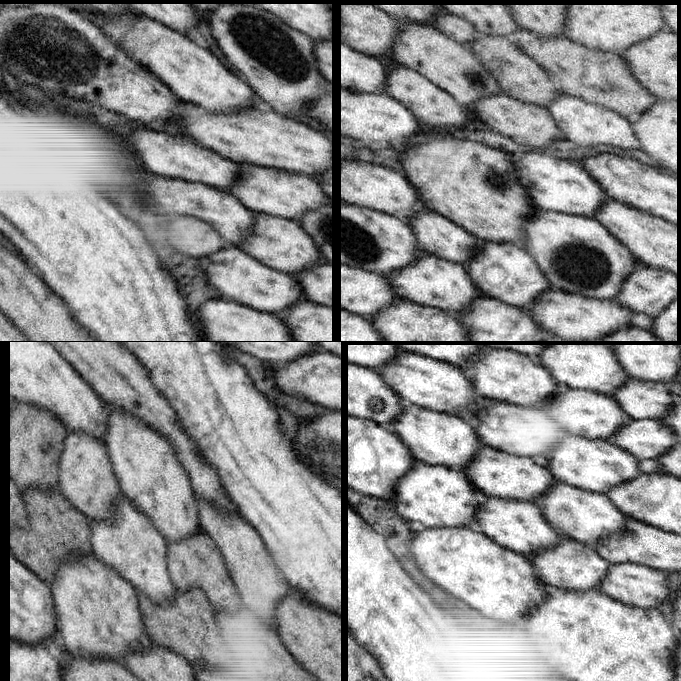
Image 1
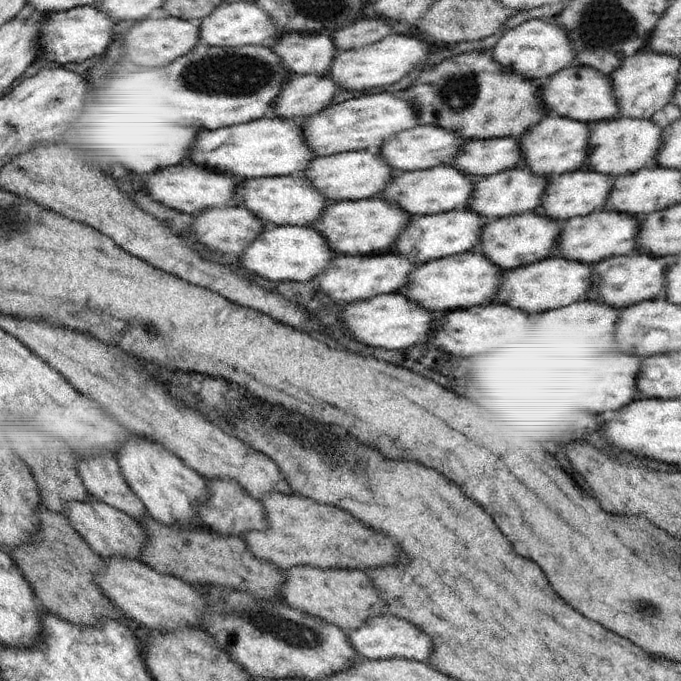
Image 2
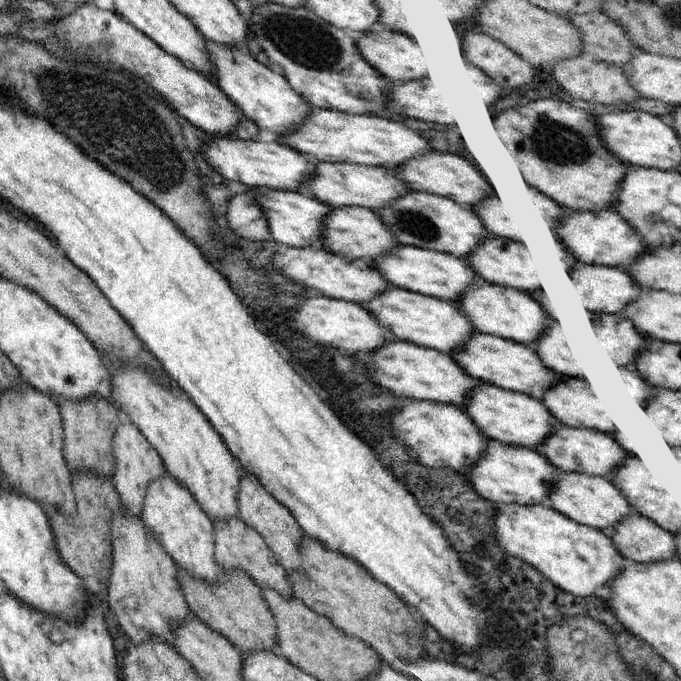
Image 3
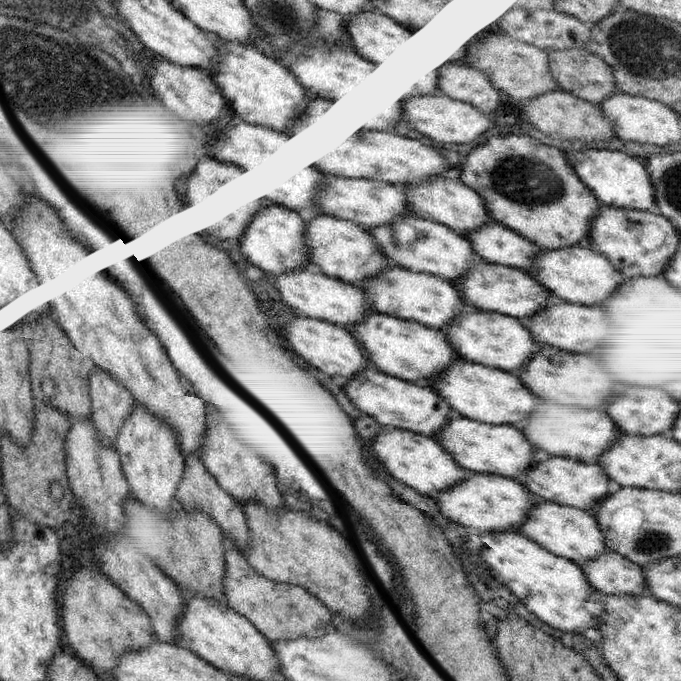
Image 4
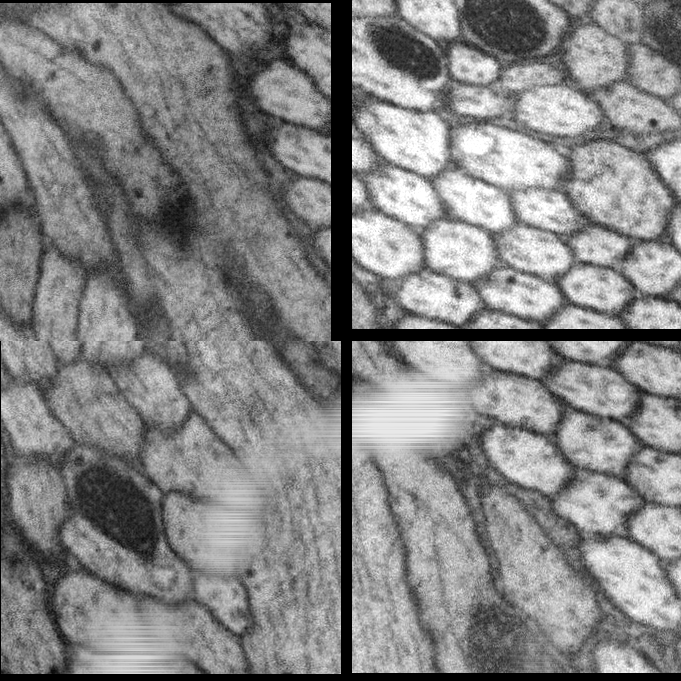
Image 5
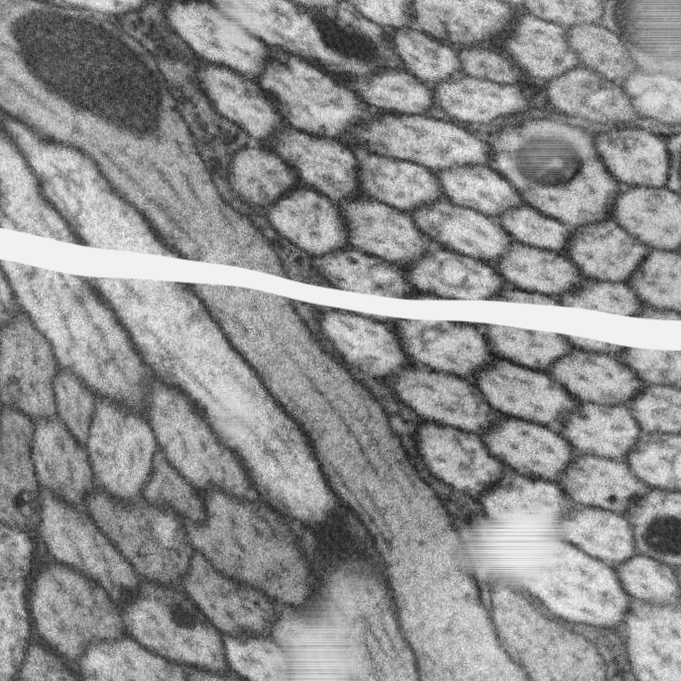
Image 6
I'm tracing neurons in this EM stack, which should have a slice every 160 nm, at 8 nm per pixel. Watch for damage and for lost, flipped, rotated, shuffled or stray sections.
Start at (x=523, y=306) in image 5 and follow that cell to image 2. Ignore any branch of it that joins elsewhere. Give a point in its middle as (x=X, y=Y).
(x=426, y=238)

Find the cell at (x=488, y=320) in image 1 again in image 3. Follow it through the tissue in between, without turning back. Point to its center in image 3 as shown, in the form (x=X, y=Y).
(x=603, y=290)

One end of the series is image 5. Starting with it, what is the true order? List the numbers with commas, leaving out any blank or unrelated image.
5, 2, 6, 4, 3, 1

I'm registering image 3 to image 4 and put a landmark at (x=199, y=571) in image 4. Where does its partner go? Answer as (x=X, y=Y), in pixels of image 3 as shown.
(x=229, y=598)

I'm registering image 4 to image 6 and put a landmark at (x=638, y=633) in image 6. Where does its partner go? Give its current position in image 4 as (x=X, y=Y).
(x=642, y=647)

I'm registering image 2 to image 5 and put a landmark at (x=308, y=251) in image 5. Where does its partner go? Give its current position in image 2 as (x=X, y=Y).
(x=278, y=270)

